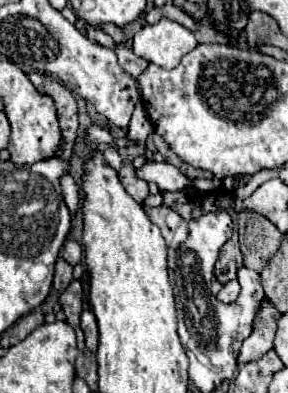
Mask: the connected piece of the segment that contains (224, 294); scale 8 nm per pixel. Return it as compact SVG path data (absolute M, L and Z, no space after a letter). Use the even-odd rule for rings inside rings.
M231 280L231 282L227 282L221 290L219 290L219 294L217 294L217 300L219 302L225 302L225 304L229 304L229 302L233 302L233 300L237 300L237 296L239 296L239 290L241 290L241 286L239 286L239 280Z

